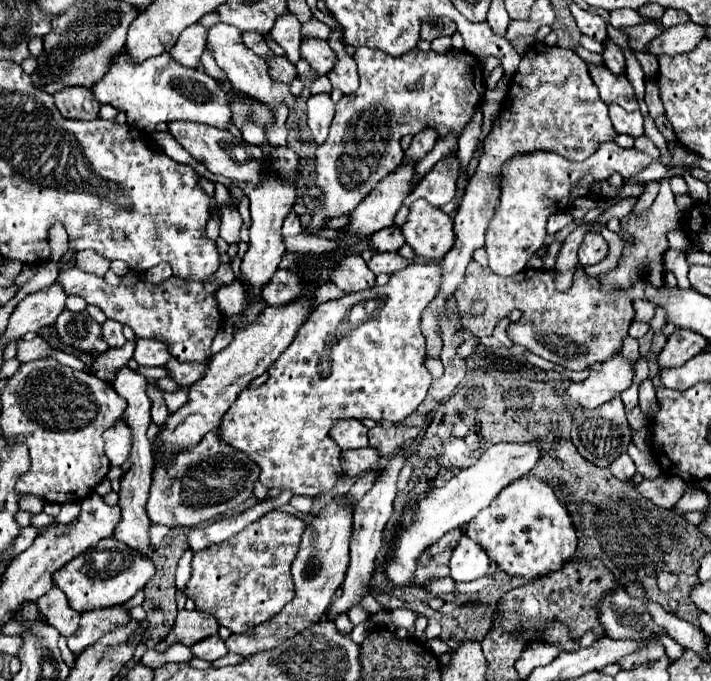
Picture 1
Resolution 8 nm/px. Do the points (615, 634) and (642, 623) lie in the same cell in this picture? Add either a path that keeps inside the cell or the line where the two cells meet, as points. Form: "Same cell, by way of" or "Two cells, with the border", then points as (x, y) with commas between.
Same cell, by way of (628, 631)

